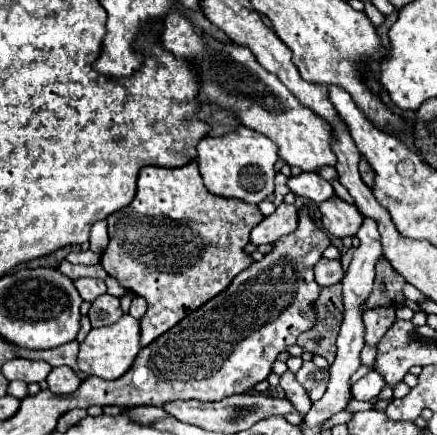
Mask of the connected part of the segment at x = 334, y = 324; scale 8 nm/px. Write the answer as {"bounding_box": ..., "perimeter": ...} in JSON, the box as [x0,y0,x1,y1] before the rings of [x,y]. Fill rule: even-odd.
{"bounding_box":[296,284,342,364],"perimeter":[[[340,284],[332,288],[324,288],[318,302],[316,302],[316,326],[304,334],[298,336],[296,344],[312,354],[318,354],[328,360],[328,364],[334,362],[336,356],[336,334],[342,324],[342,288]]]}

